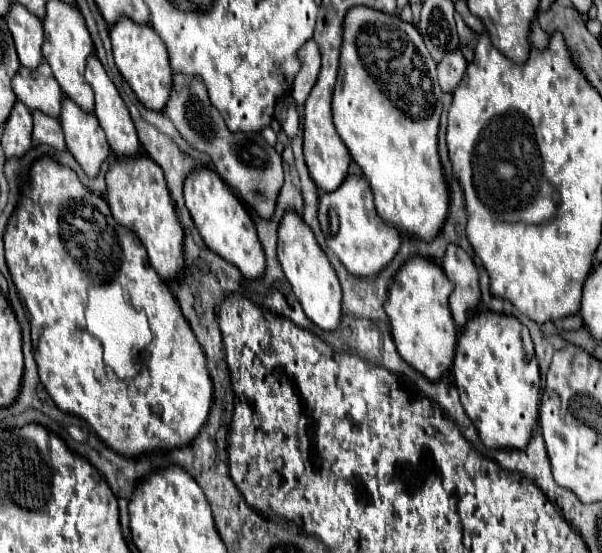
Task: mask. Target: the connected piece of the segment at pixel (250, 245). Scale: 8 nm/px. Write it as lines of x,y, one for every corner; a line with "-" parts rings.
197,168
187,176
183,194
185,194
185,204
191,212
191,218
203,242
223,260
235,264
245,278
249,280
261,278
265,274
263,246
257,238
257,230
251,220
251,214
245,210
241,200
231,192
231,188
227,188
227,184
223,184
223,180
219,180
219,176
215,176
213,170

